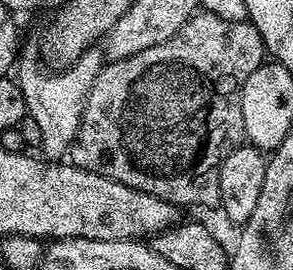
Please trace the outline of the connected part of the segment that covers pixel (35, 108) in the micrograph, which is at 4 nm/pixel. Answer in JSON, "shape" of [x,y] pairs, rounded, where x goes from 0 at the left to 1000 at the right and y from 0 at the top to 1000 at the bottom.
{"shape":[[[72,219],[61,237],[61,267],[68,252],[61,307],[68,344],[82,356],[89,426],[130,452],[140,485],[133,559],[150,559],[147,574],[167,596],[201,596],[235,574],[246,533],[259,519],[287,419],[287,381],[300,337],[328,300],[328,267],[314,259],[270,267],[270,248],[249,244],[201,274],[177,274],[191,281],[160,281],[116,226],[78,222]]]}

